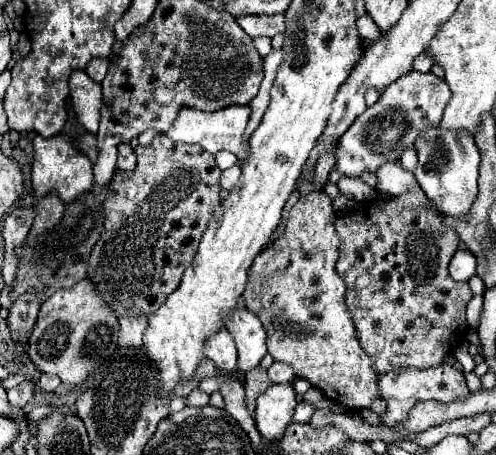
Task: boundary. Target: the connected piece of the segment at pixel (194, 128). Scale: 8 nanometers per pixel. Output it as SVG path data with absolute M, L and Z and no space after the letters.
M229 106L217 112L201 112L201 110L181 110L177 120L167 132L143 132L137 140L139 144L151 144L155 136L169 136L169 140L181 142L181 144L201 144L205 152L219 152L219 150L229 150L241 160L247 160L249 156L249 146L243 144L243 132L249 120L249 106Z

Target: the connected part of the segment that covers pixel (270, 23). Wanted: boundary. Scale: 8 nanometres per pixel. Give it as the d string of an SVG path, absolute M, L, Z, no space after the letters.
M241 16L241 28L251 36L269 36L273 38L279 32L285 32L285 16Z

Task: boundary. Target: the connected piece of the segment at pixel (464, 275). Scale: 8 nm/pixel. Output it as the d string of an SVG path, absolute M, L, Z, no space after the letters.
M457 250L451 264L449 264L449 276L457 282L467 282L471 276L475 276L477 258L469 250Z

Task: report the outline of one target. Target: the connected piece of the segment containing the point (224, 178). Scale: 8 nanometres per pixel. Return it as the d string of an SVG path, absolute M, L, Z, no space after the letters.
M231 166L231 168L227 168L223 174L221 174L221 186L225 188L225 190L231 190L233 186L235 186L235 182L239 180L239 176L241 176L241 166Z

